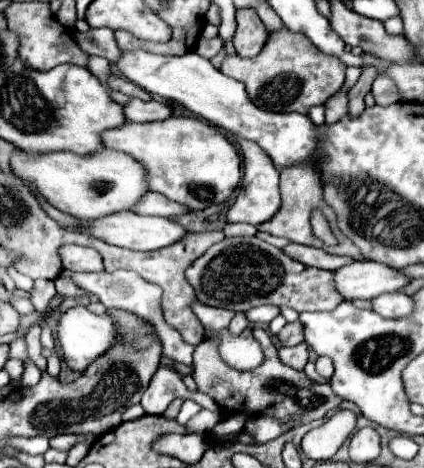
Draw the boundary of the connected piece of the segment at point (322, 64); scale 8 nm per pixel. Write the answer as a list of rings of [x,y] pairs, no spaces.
[[[282,29],[272,33],[264,49],[252,57],[244,59],[240,55],[226,55],[220,71],[228,77],[234,77],[246,85],[250,101],[266,111],[296,111],[306,115],[310,107],[324,105],[344,83],[346,65],[332,55],[320,53],[308,37],[302,33],[292,33]]]

